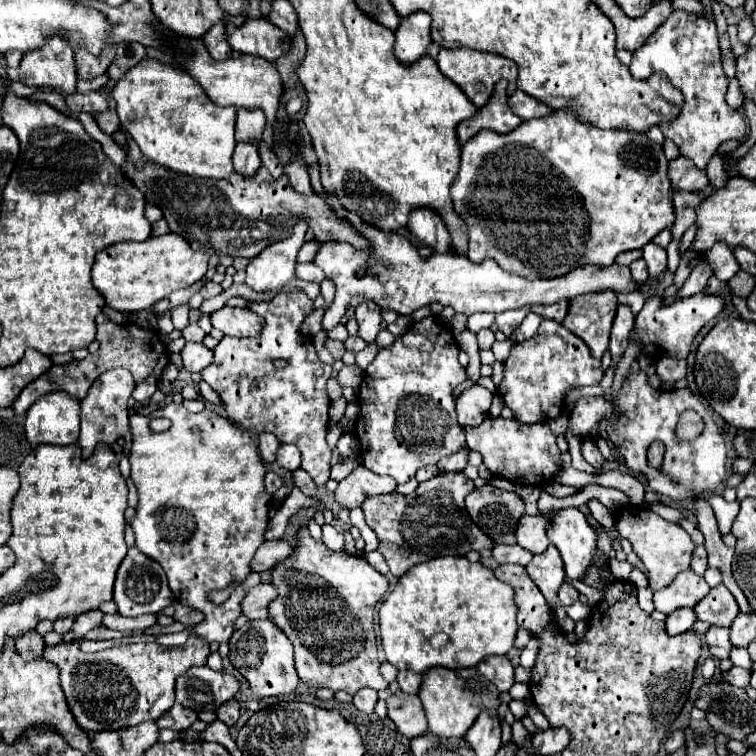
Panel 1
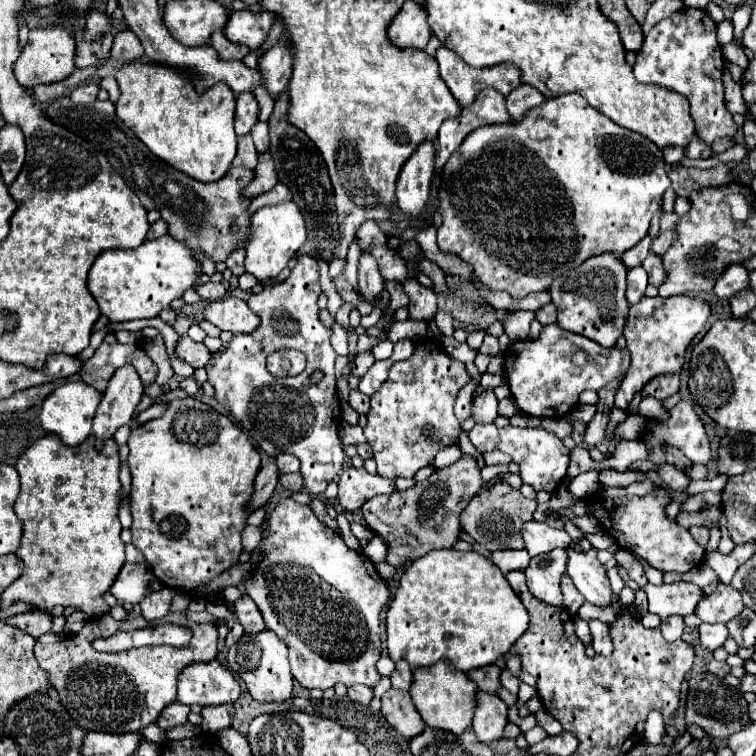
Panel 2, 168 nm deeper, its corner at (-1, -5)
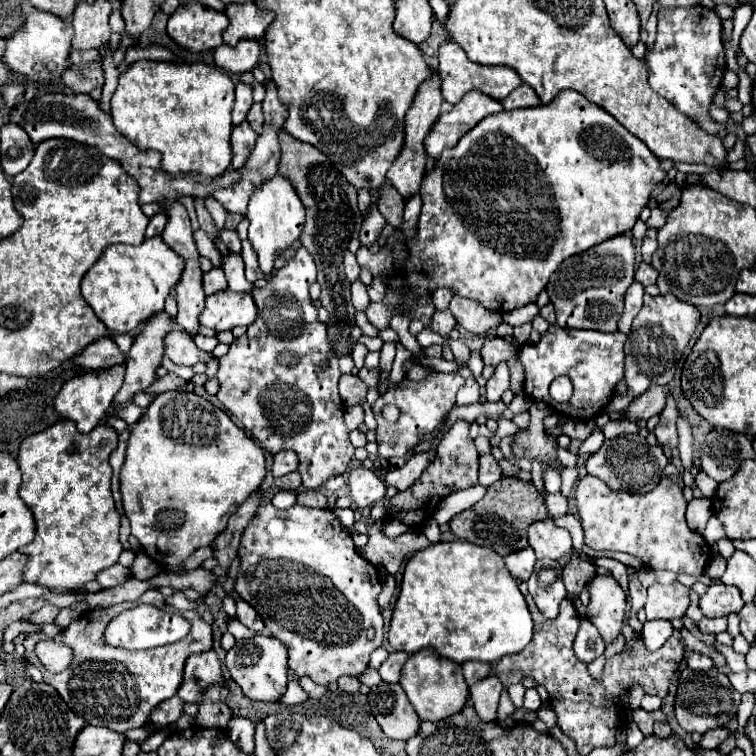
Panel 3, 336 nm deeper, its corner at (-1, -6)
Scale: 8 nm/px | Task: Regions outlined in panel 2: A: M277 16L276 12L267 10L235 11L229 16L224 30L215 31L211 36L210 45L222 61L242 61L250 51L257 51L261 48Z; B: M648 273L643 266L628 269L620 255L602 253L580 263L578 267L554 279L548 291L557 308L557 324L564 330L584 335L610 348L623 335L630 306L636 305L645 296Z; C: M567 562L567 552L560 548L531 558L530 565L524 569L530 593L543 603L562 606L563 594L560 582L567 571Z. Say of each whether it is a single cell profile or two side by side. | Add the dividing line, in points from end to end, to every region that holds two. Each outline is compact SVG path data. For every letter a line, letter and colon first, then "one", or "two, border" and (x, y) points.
A: two, border (224, 30), (223, 33), (232, 42), (246, 45), (252, 50)
B: two, border (628, 269), (625, 275), (625, 298), (629, 306)
C: one

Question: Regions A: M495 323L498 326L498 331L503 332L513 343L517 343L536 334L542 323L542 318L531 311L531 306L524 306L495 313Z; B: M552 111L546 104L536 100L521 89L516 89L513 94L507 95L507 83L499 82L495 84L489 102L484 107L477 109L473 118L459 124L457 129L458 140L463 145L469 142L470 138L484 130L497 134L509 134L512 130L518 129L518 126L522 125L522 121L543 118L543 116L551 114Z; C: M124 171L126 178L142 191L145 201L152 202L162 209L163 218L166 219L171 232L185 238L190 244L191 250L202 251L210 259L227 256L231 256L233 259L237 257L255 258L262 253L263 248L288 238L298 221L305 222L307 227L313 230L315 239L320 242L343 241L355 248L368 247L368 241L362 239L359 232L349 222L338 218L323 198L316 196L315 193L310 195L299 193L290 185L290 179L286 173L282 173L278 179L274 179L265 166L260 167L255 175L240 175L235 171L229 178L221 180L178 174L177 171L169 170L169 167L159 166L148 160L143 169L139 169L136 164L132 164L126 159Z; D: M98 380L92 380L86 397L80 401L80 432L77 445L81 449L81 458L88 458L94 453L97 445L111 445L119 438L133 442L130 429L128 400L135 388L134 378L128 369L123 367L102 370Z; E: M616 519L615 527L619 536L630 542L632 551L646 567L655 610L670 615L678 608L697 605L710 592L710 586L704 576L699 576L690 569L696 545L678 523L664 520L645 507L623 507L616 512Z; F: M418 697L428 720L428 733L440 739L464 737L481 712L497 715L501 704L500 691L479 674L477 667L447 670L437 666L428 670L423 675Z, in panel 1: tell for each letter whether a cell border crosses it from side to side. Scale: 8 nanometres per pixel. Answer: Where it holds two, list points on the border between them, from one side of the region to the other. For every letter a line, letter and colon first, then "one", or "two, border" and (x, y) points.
A: two, border (531, 311), (512, 331), (510, 337)
B: two, border (509, 95), (507, 99), (509, 107), (522, 120)
C: one
D: one
E: two, border (689, 569), (686, 568), (680, 571), (663, 588), (653, 591)
F: one

